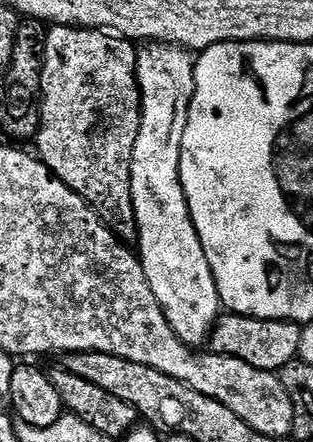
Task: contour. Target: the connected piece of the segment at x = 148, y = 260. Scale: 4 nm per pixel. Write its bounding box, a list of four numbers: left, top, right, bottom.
[131,43,221,347]

